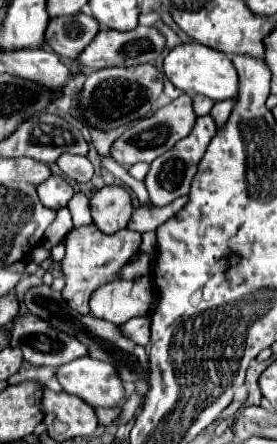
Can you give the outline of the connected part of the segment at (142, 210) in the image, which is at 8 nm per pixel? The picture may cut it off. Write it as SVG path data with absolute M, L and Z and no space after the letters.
M184 195L184 197L178 197L174 203L170 203L170 205L166 205L166 207L154 207L152 203L150 203L150 205L138 205L136 211L134 211L132 217L130 217L128 229L140 231L140 233L154 231L160 221L166 221L168 217L176 215L186 203L188 203L188 197Z

